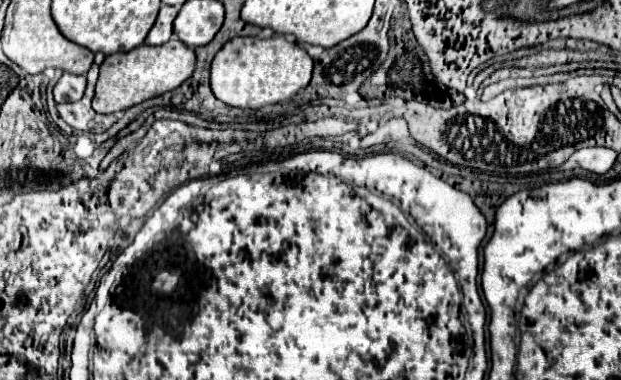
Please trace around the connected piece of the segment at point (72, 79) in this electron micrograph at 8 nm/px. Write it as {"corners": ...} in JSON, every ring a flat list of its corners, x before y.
{"corners":[[64,73,60,77,60,81,54,85,54,99,56,99,56,103,78,101,78,99,82,99,84,89,86,89,86,75]]}

